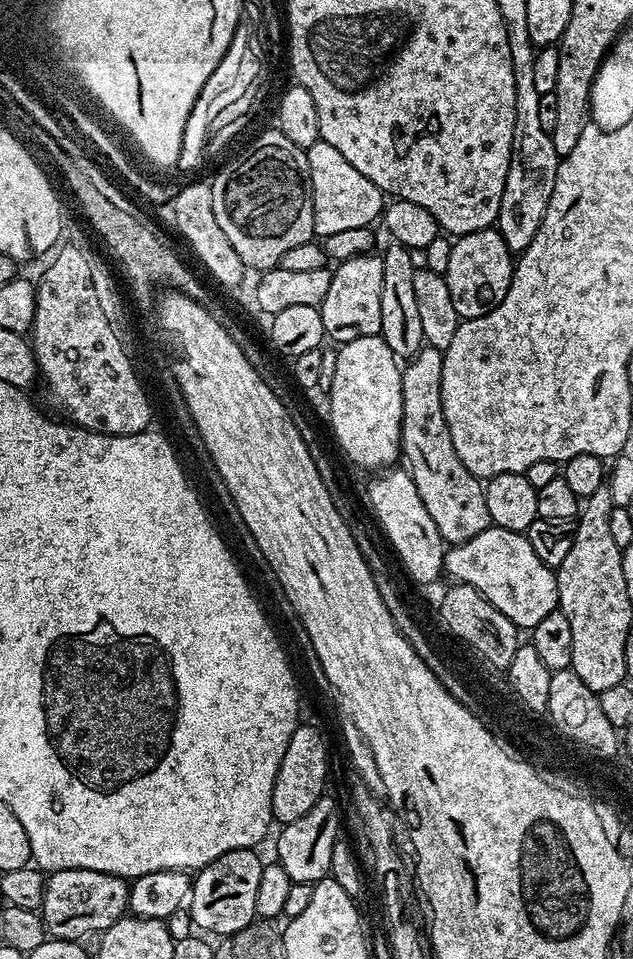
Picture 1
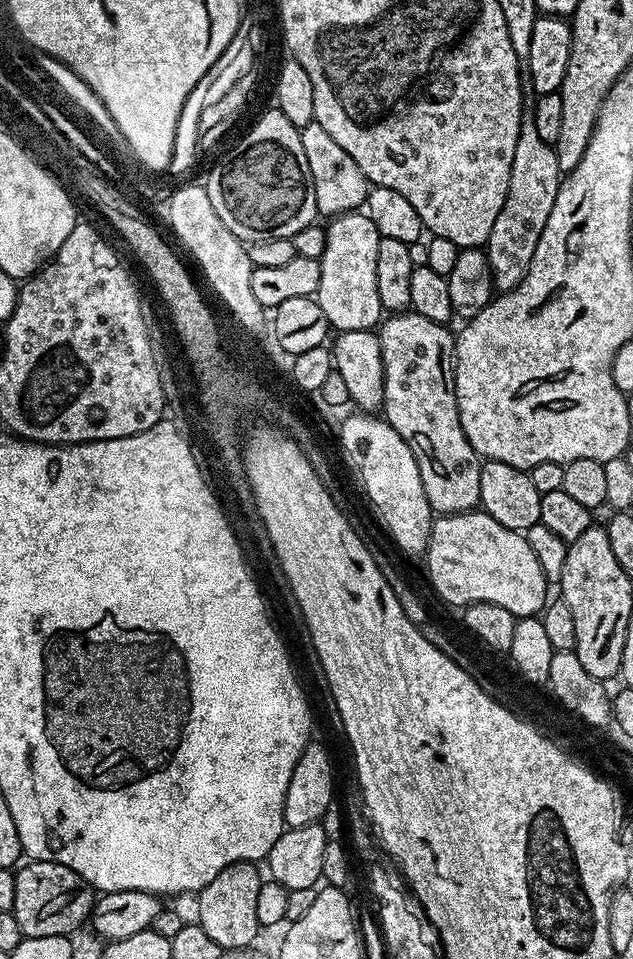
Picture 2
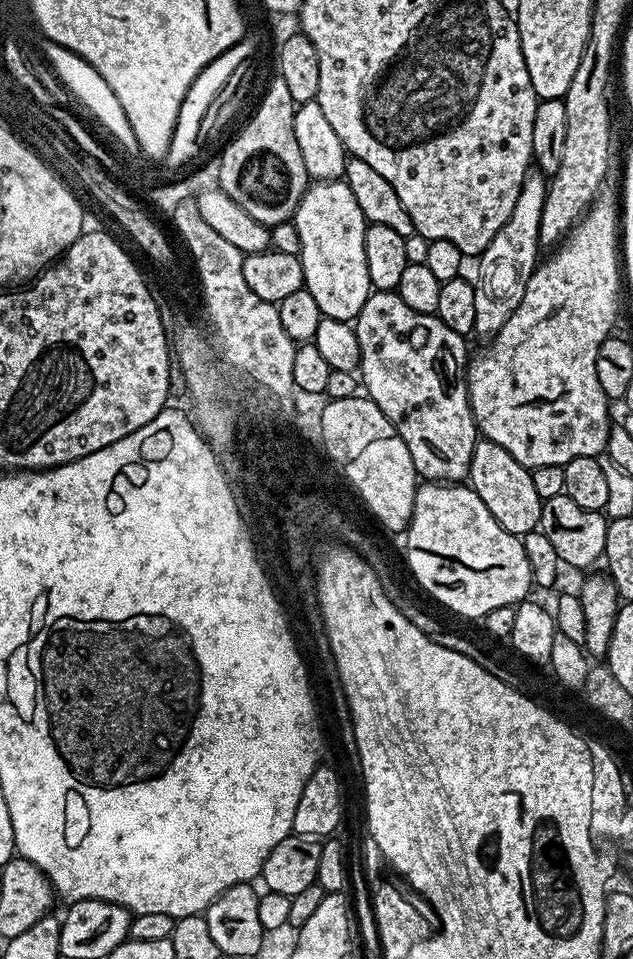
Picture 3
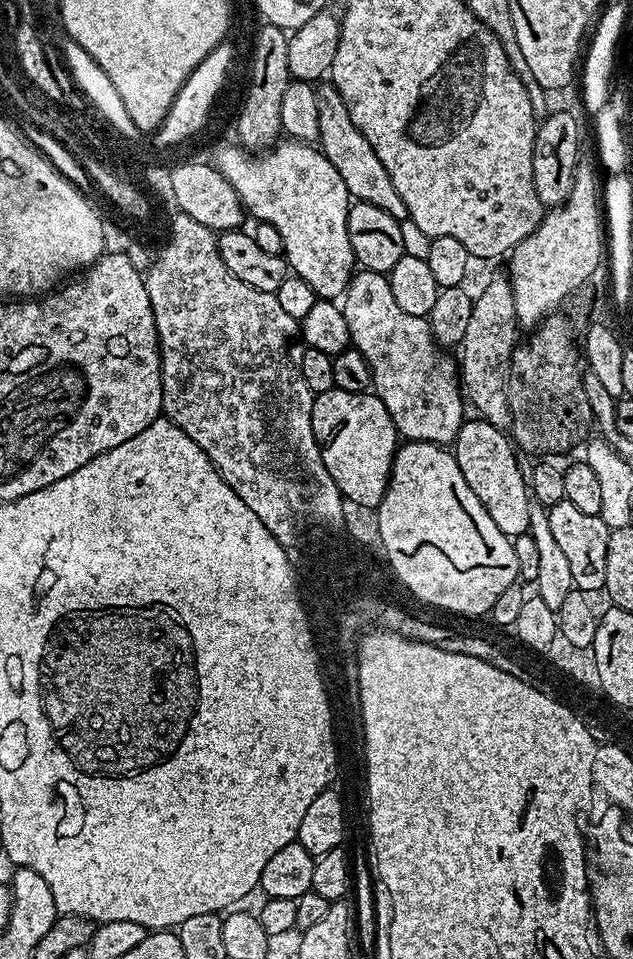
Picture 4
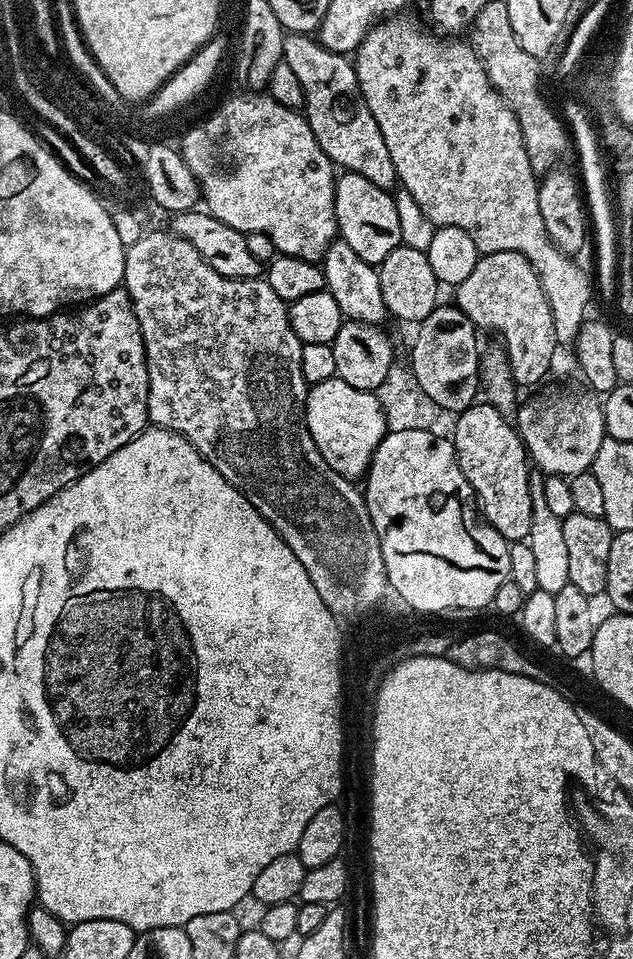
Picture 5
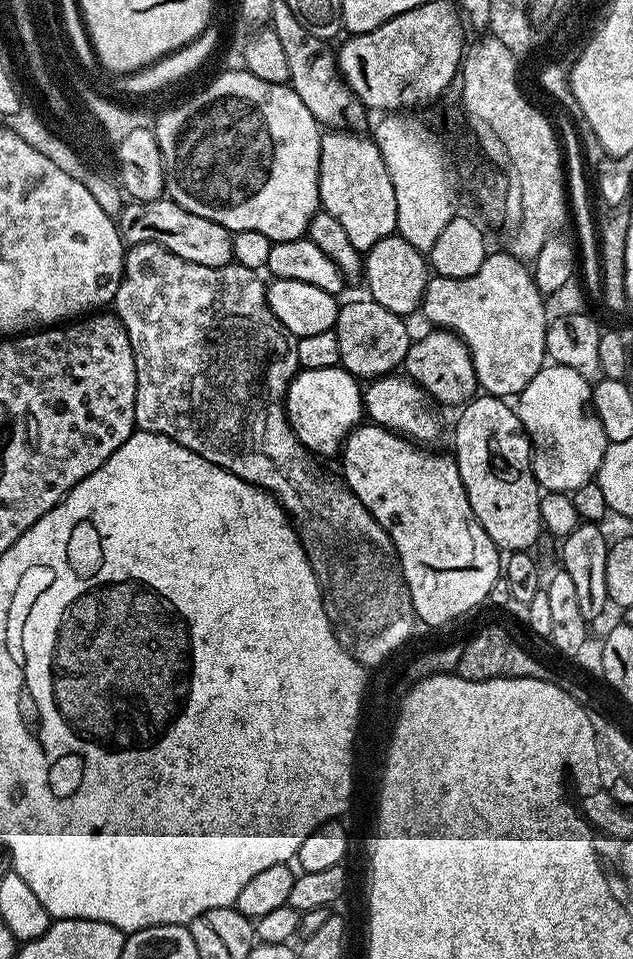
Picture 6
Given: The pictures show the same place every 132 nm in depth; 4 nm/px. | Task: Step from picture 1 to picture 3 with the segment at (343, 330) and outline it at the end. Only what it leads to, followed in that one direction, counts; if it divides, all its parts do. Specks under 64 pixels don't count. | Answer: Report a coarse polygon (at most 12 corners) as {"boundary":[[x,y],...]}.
{"boundary":[[343,179],[296,207],[304,287],[355,321],[374,289],[368,224]]}

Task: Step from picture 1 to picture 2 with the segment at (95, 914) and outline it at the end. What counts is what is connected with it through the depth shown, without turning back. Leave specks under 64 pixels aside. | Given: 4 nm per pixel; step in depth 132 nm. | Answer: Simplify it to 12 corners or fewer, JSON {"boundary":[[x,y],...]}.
{"boundary":[[56,862],[15,873],[11,913],[23,937],[70,936],[95,893]]}

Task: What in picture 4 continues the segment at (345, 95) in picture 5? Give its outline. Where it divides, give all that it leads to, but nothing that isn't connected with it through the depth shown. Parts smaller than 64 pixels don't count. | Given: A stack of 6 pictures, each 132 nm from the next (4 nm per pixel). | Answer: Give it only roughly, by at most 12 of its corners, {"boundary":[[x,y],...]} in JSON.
{"boundary":[[331,82],[316,88],[318,147],[349,197],[408,211]]}

